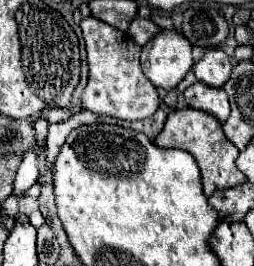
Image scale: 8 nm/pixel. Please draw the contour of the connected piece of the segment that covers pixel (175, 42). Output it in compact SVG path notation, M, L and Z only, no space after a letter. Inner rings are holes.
M161 30L141 50L145 76L159 88L175 88L193 68L193 46L179 30Z

